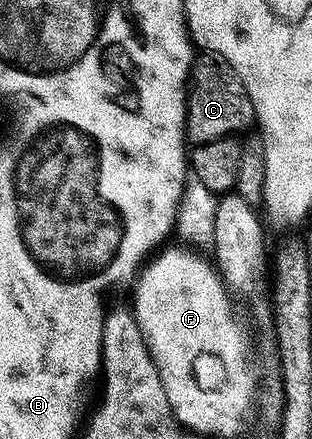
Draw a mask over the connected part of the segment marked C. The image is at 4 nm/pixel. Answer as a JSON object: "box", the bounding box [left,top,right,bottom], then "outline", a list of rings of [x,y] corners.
{"box":[187,52,254,145],"outline":[[[201,52],[195,58],[190,78],[187,140],[201,145],[214,139],[233,136],[237,132],[238,123],[246,117],[240,109],[245,109],[246,115],[247,112],[252,113],[254,109],[254,103],[250,103],[250,95],[244,90],[244,84],[231,68],[225,67],[223,57],[216,53]]]}

